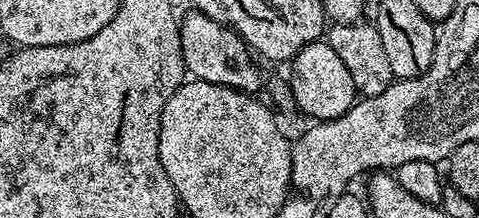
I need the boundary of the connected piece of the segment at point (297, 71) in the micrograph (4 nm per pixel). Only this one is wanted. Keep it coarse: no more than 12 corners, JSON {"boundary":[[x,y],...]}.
{"boundary":[[327,41],[290,61],[291,99],[316,122],[342,117],[358,95]]}

